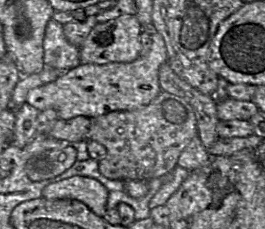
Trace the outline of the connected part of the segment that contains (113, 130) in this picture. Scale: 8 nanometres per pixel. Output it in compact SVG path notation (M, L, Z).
M165 91L146 106L127 111L112 111L90 119L87 140L94 140L105 146L106 156L99 161L100 173L111 180L143 180L160 178L172 172L183 149L197 135L196 115L192 106L183 98Z

